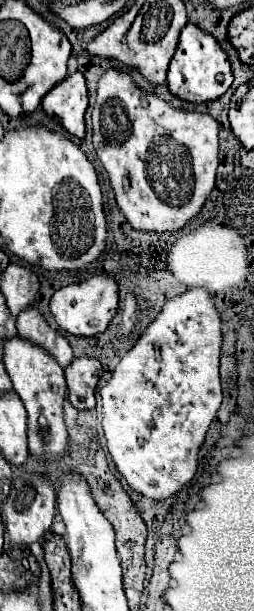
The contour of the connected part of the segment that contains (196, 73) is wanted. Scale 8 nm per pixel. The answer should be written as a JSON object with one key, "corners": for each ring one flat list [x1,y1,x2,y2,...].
{"corners":[[191,22,185,24,167,72,169,90,175,96,189,102,209,102,223,96,229,90,231,82,233,82,233,72,231,72,227,52,219,46,215,36,201,30,197,24,191,24]]}

